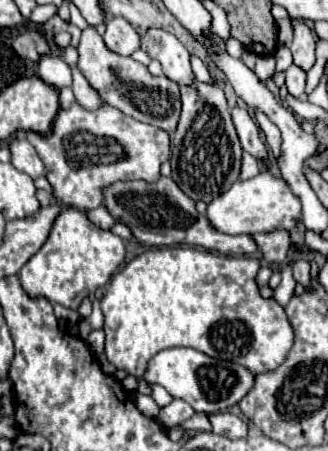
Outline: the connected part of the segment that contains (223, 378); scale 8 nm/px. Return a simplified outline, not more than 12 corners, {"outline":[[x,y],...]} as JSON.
{"outline":[[161,350],[143,378],[199,414],[225,412],[253,386],[239,364]]}

